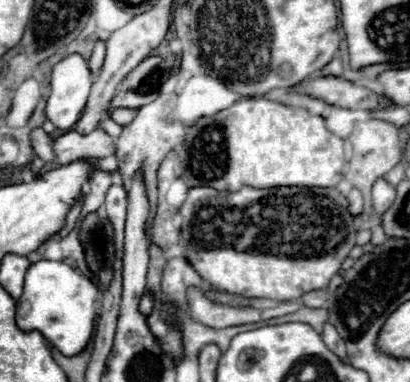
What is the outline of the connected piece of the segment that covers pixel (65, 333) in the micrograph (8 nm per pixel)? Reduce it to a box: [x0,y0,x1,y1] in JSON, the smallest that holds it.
[17,260,97,356]

